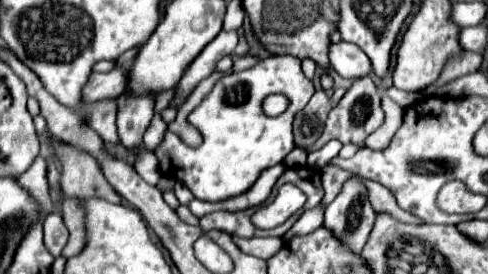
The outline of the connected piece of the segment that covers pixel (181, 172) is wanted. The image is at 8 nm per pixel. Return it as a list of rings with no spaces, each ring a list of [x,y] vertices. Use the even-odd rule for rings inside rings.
[[[271,55],[253,69],[219,79],[189,115],[189,123],[203,135],[201,147],[191,149],[175,133],[167,131],[159,147],[155,147],[159,171],[187,185],[193,197],[201,201],[225,201],[245,193],[263,169],[281,163],[293,149],[293,117],[309,103],[313,93],[313,81],[303,75],[301,61],[291,55]],[[269,93],[281,93],[289,99],[287,111],[279,117],[267,117],[261,111],[261,101]]]

